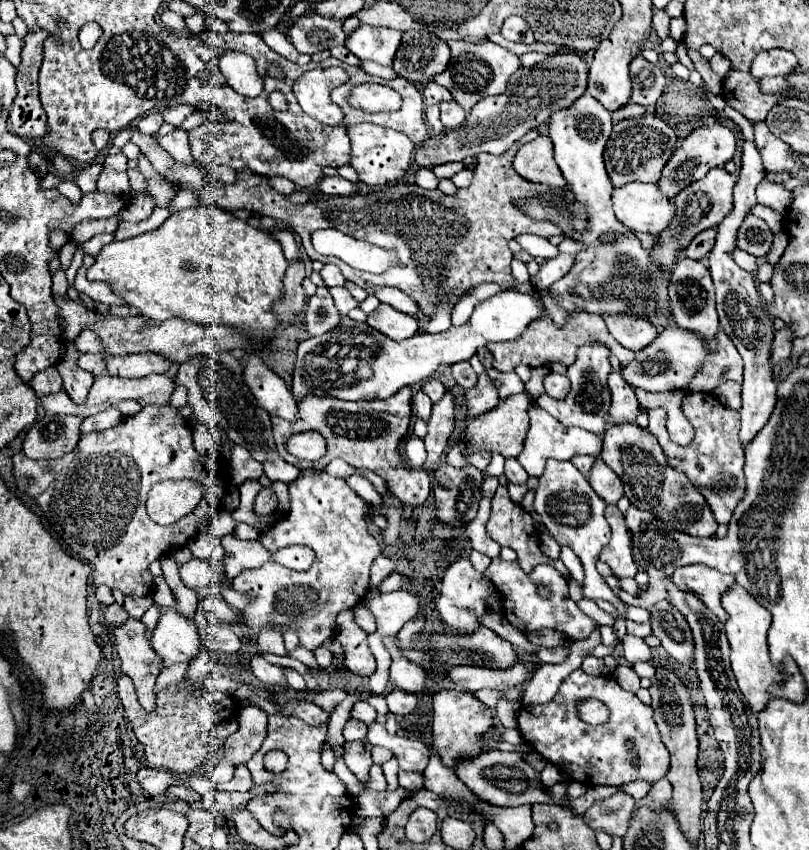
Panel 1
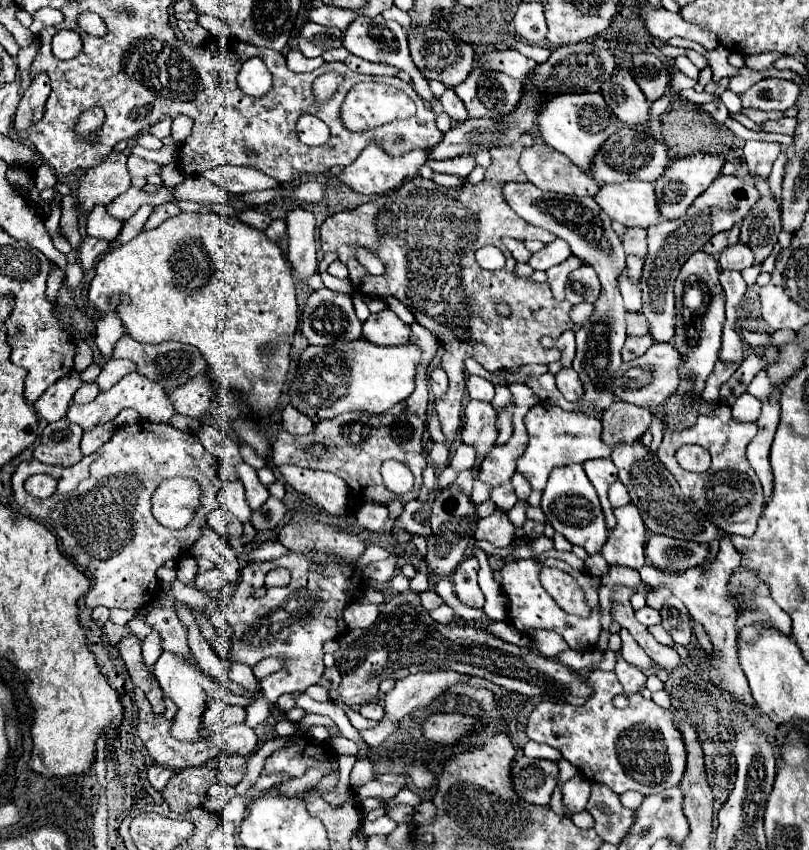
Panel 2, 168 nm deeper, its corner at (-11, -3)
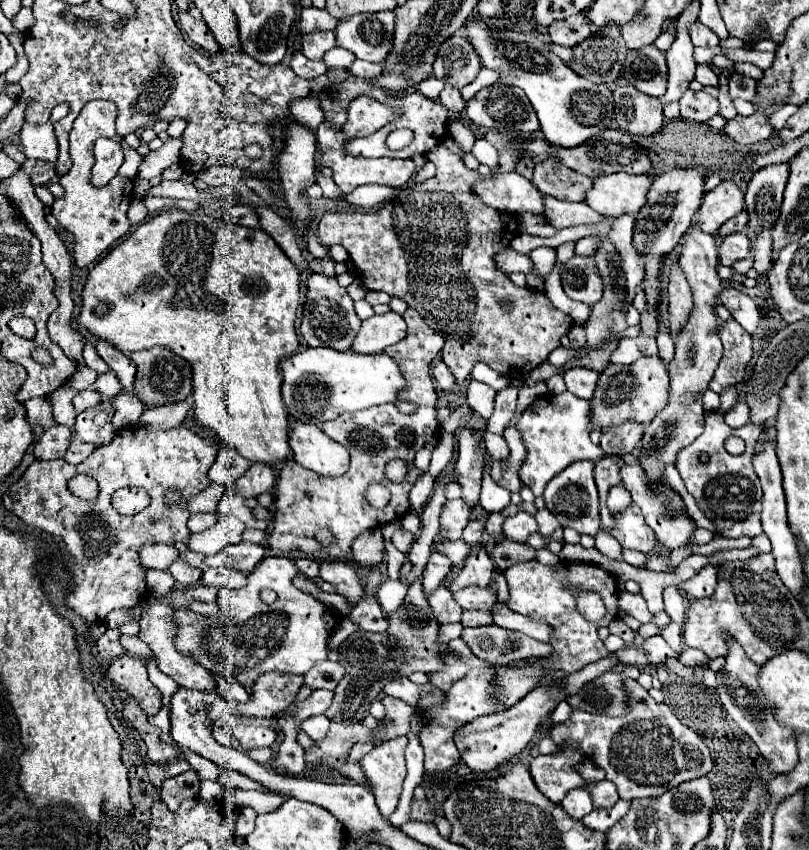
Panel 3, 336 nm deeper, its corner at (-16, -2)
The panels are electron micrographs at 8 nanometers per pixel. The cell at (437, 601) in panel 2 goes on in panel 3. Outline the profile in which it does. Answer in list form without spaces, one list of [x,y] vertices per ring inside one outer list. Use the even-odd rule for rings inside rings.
[[[470,587],[470,589],[456,591],[454,599],[460,603],[462,609],[484,609],[484,611],[490,611],[492,605],[496,603],[496,593],[490,587],[486,587],[486,589]]]

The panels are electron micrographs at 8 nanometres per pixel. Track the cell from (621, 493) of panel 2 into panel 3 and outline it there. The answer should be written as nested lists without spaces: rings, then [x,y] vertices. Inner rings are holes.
[[[616,485],[616,487],[610,489],[610,493],[608,493],[608,509],[612,513],[624,511],[630,503],[632,503],[632,495],[624,485]]]

